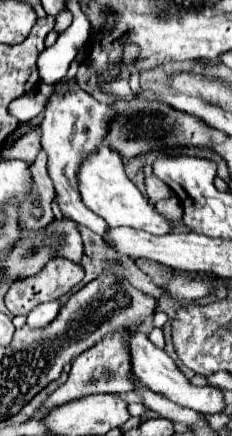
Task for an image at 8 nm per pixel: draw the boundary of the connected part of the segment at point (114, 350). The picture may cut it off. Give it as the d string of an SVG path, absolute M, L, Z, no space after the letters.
M116 333L106 335L100 343L96 343L94 347L90 347L88 351L80 353L74 359L68 381L46 397L46 401L34 413L32 419L44 419L52 409L56 409L60 405L66 405L74 399L82 399L86 395L94 395L94 393L128 393L128 391L132 391L132 383L128 379L128 373L130 373L128 355L124 355L124 347L120 347L120 339L116 339Z

